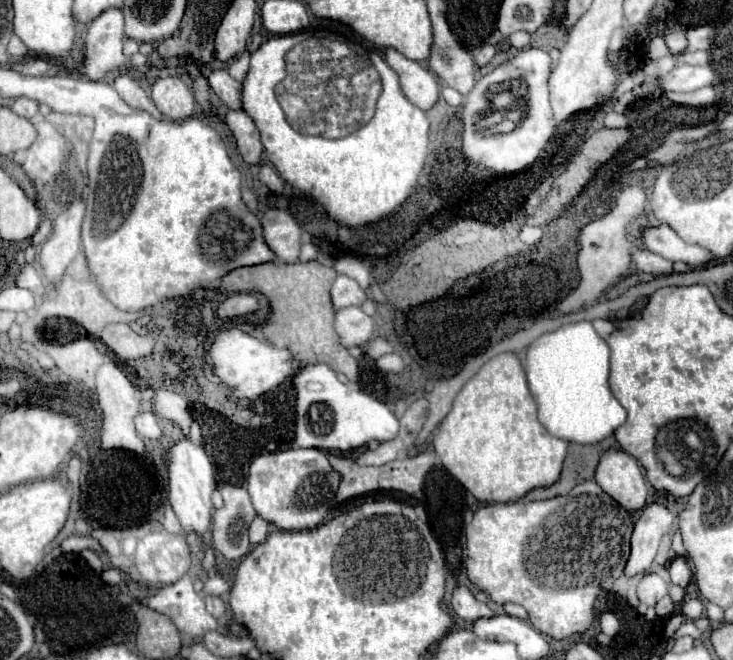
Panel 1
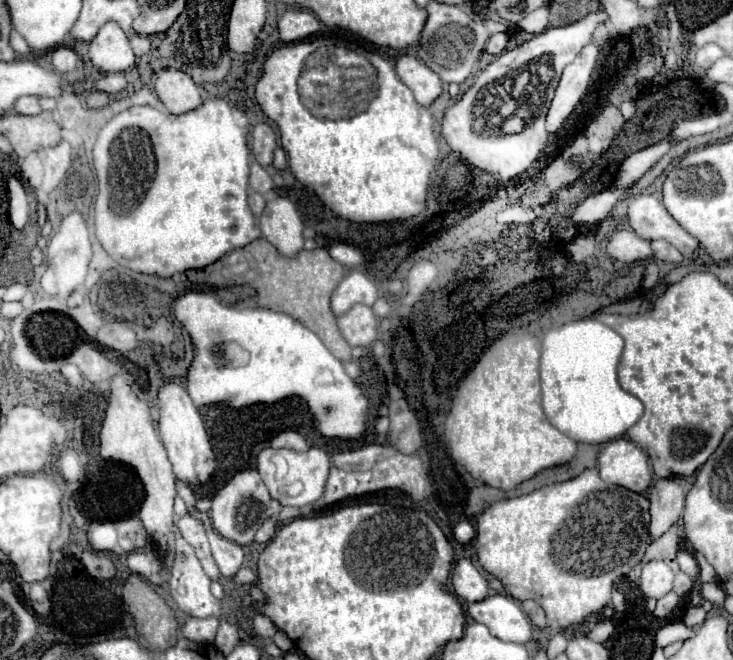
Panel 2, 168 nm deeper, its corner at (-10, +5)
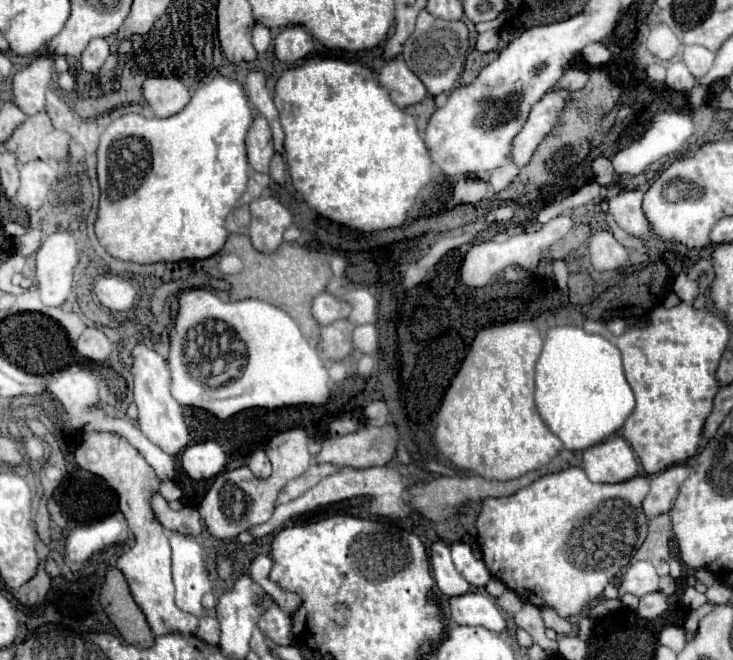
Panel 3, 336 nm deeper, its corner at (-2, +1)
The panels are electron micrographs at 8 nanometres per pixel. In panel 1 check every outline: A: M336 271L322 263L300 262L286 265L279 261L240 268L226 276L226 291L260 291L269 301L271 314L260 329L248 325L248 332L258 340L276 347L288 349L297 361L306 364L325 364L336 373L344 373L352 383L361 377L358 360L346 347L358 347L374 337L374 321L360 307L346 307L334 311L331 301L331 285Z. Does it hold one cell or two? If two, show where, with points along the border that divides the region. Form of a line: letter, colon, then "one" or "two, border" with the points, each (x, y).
A: two, border (336, 311), (334, 329), (345, 347)

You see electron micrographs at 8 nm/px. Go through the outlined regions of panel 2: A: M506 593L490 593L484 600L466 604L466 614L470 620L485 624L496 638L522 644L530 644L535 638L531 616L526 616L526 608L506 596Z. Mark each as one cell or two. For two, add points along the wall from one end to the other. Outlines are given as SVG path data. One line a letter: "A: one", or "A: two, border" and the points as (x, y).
A: one

